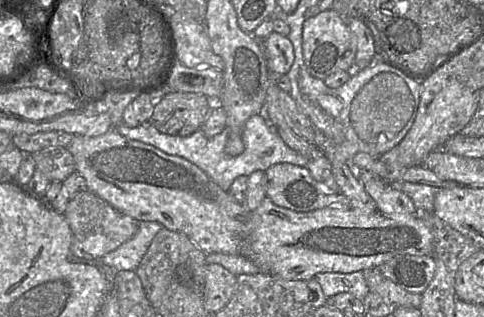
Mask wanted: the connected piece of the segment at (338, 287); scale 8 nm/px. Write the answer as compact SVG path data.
M363 271L352 273L326 272L316 275L314 279L320 284L327 298L347 292L362 301L370 292Z

